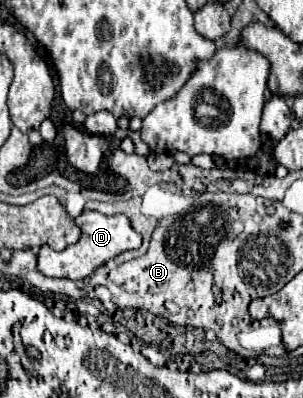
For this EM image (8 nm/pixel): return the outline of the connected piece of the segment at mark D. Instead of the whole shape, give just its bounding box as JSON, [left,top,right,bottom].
[37,212,141,280]

